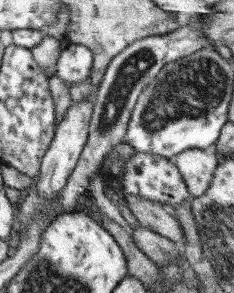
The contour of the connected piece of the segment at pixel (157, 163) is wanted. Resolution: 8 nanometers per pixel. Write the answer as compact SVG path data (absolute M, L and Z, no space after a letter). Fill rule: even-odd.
M134 151L129 158L127 157L121 176L101 179L104 190L117 192L121 197L121 204L124 205L126 205L127 196L138 197L160 205L165 213L171 214L172 211L179 209L188 199L191 199L190 192L187 191L187 185L183 183L173 159L151 153ZM119 182L121 183L120 188Z

